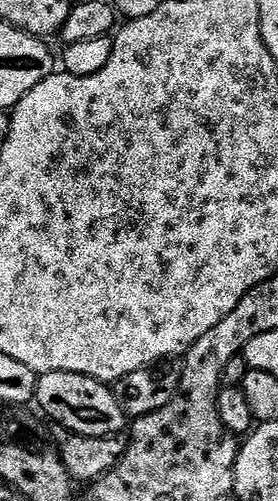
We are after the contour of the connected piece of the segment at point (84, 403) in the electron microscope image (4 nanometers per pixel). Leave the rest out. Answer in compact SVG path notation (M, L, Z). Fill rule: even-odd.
M75 371L40 374L37 378L35 405L38 405L55 424L62 425L62 430L84 437L112 437L120 434L127 425L123 407L119 407L119 399L115 399L112 388L106 382L79 375Z

